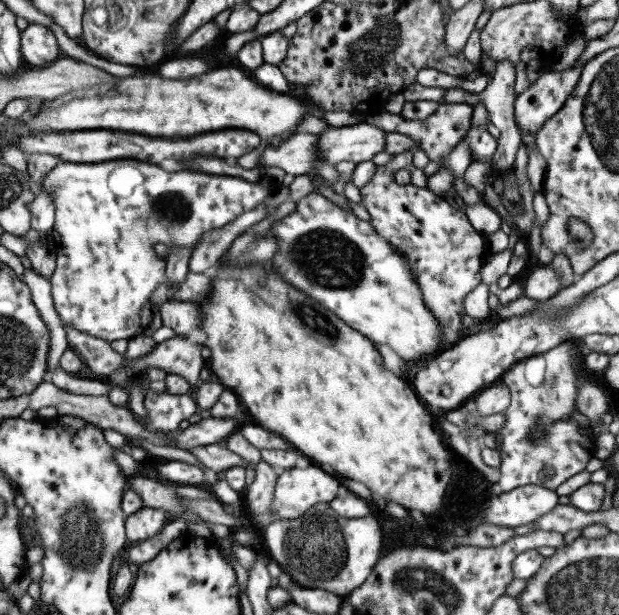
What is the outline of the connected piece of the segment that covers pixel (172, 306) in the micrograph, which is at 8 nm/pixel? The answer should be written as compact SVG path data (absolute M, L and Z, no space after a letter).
M167 299L164 304L158 306L158 315L161 318L161 326L170 328L172 333L185 338L190 344L202 346L204 332L200 332L200 314L198 303L174 301Z

